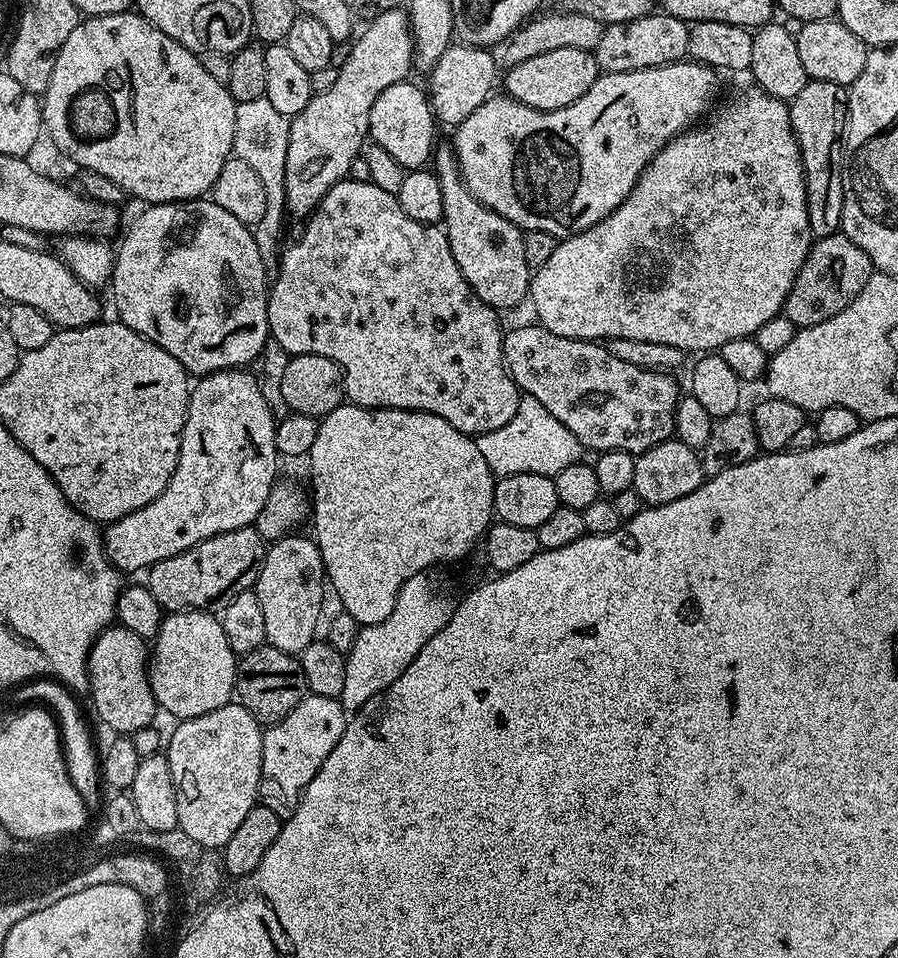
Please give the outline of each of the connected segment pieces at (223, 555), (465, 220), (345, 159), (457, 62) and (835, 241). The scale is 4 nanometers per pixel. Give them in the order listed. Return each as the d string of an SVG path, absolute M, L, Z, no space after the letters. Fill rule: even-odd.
M255 527L230 530L198 542L190 546L190 550L182 550L182 554L174 554L174 558L152 565L146 572L146 586L150 594L158 598L165 613L216 610L234 598L234 594L247 592L255 585L264 564L265 551L266 541Z
M441 143L434 152L434 171L442 186L442 227L448 234L450 254L462 270L462 278L483 304L503 310L529 299L533 269L526 262L524 232L514 223L490 210L470 194L460 177L460 163L451 143ZM436 164L436 165L435 165Z
M385 12L383 15L388 19L388 32L384 32L386 36L378 36L382 32L372 32L370 86L354 88L354 98L317 98L313 95L306 110L291 117L285 158L285 206L289 217L311 216L332 187L348 176L350 166L363 153L369 139L370 106L374 106L374 98L378 98L386 86L401 83L408 76L404 68L396 72L396 64L392 64L392 60L404 60L404 56L396 56L396 48L404 48L404 52L408 52L412 43L392 42L410 35L407 15L404 12L399 15Z
M453 42L438 58L438 62L427 73L426 95L432 106L432 115L441 125L455 126L461 124L482 102L493 95L495 86L498 84L498 65L488 48L478 48L470 44Z
M821 236L809 248L806 262L802 262L802 270L798 270L798 278L794 278L794 286L786 298L782 314L797 329L818 326L818 322L834 318L838 310L846 310L846 306L858 298L873 271L868 255L857 244L850 242L848 236Z

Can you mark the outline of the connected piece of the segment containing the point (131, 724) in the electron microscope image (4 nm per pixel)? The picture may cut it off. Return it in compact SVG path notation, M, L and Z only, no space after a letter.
M119 622L113 623L96 635L88 652L88 692L96 716L116 734L131 734L153 727L158 713L152 684L148 681L150 648L138 638L134 630L126 630Z

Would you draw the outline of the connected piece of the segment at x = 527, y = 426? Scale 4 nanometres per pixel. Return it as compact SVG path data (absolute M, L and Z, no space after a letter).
M524 396L518 410L514 410L514 418L506 422L506 426L498 426L498 430L490 430L486 434L475 437L478 450L482 450L482 458L486 458L486 466L490 466L493 476L499 478L510 474L542 474L556 477L566 466L581 463L582 445L578 438L542 402L533 396Z

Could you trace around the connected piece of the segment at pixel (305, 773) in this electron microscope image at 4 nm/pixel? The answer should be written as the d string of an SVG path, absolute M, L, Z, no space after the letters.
M309 694L290 710L290 714L286 714L286 718L267 725L262 738L259 803L282 818L291 816L314 774L322 770L322 762L326 762L330 750L338 746L338 738L342 738L348 722L349 717L337 697Z

